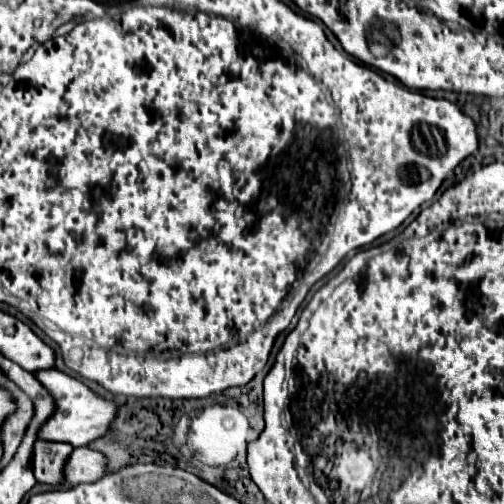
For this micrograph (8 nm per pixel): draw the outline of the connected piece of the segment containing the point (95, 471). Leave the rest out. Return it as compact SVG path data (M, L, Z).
M75 448L69 462L65 464L67 484L75 486L81 482L97 482L109 472L109 462L103 454L91 448Z

